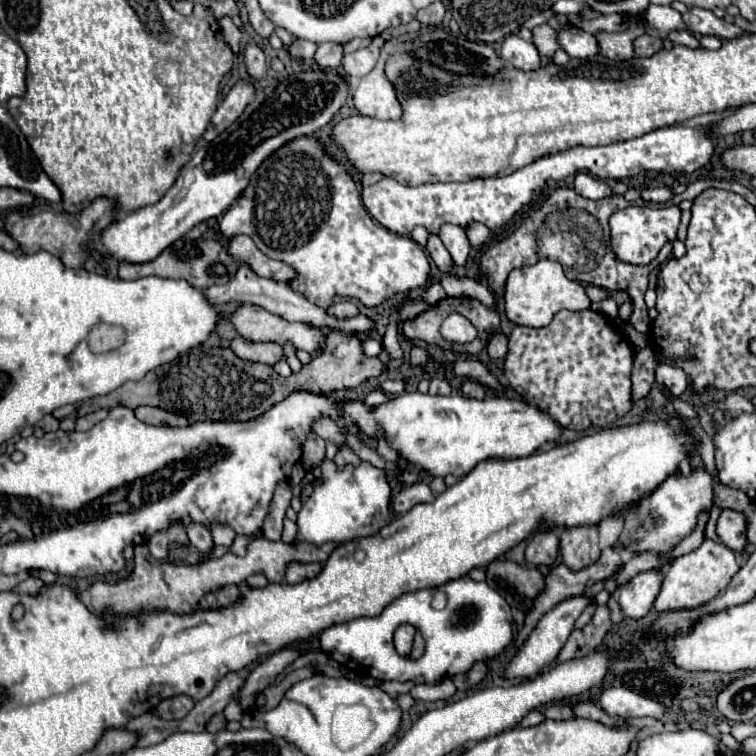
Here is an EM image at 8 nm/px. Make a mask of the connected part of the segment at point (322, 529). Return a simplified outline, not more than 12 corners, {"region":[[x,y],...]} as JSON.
{"region":[[338,470],[298,512],[298,542],[344,544],[390,522],[390,480]]}

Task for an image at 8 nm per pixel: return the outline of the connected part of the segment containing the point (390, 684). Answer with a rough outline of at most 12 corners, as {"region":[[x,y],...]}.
{"region":[[383,681],[379,688],[396,700],[408,693],[412,681]]}

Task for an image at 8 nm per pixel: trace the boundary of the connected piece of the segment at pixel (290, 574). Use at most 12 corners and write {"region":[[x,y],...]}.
{"region":[[288,562],[286,582],[298,584],[314,578],[320,564]]}

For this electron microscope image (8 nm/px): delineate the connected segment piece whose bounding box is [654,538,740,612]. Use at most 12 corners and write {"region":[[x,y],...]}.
{"region":[[706,538],[672,562],[654,608],[714,600],[740,566]]}

